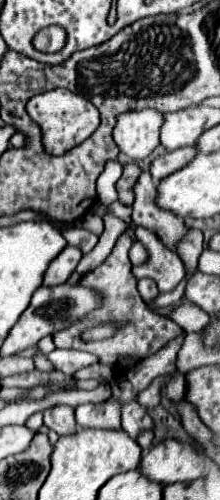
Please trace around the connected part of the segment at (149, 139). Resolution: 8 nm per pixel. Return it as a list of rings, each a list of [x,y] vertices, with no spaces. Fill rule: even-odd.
[[[156,109],[126,111],[116,117],[112,129],[114,143],[132,159],[146,159],[160,145],[160,127],[164,115]]]

